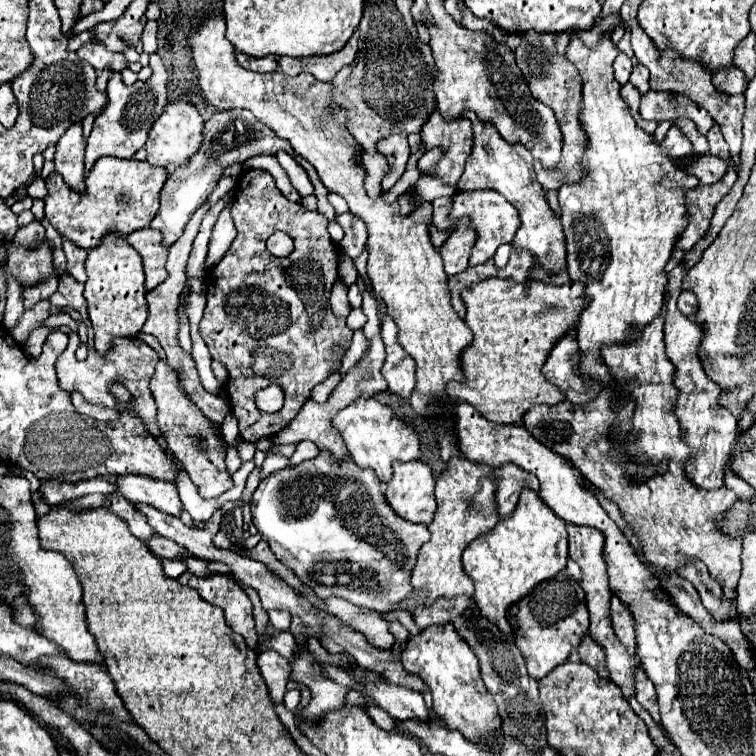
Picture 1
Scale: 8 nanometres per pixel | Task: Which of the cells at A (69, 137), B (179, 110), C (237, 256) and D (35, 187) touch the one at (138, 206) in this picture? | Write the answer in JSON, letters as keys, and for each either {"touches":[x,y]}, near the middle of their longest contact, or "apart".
{"A":{"touches":[68,184]},"B":{"touches":[156,166]},"C":"apart","D":{"touches":[46,189]}}

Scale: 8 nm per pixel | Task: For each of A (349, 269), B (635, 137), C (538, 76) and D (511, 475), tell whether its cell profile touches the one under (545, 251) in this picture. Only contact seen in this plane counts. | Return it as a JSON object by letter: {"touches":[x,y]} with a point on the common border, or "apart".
{"A":"apart","B":{"touches":[565,242]},"C":{"touches":[536,177]},"D":"apart"}

